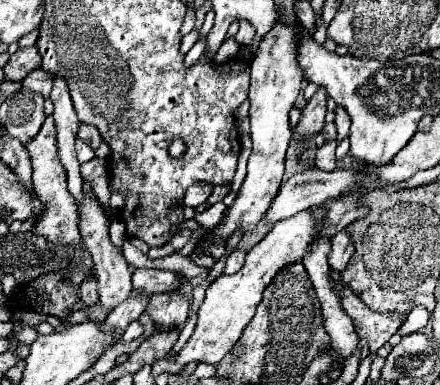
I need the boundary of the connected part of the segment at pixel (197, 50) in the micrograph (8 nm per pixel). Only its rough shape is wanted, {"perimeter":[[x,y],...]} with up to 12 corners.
{"perimeter":[[205,38],[197,40],[185,55],[188,68],[195,64],[205,50]]}

